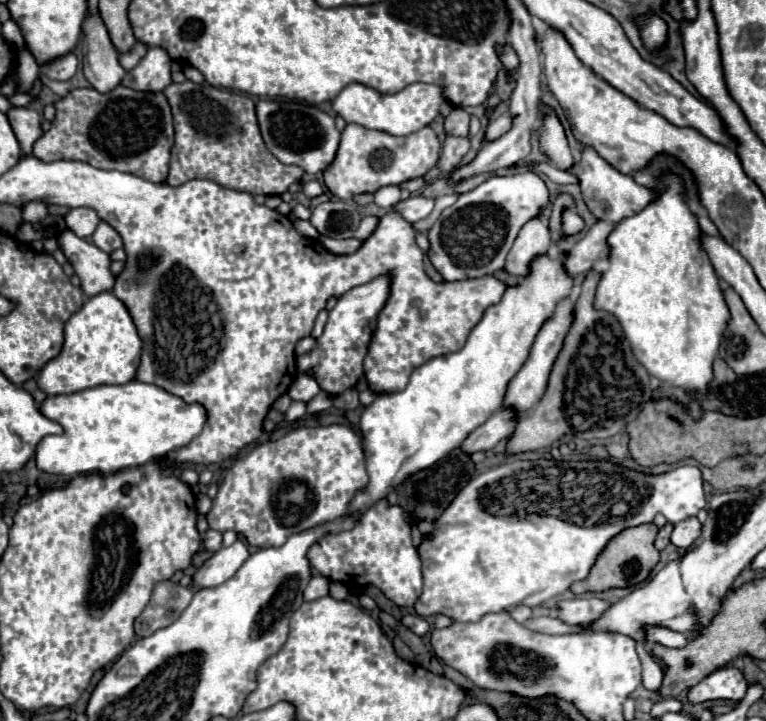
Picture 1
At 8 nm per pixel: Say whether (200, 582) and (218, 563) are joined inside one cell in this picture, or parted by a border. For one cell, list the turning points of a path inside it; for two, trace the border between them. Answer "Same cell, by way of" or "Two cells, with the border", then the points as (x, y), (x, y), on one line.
Same cell, by way of (209, 575)

